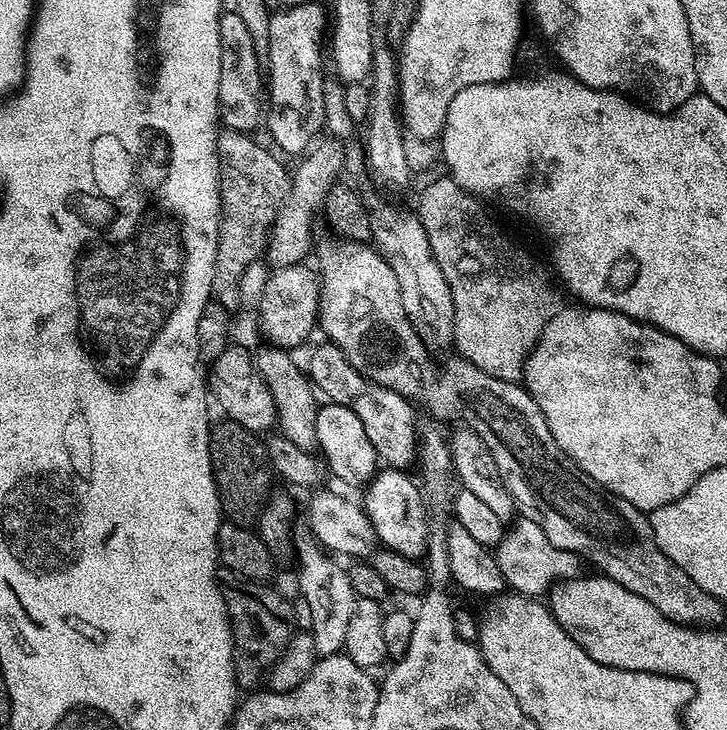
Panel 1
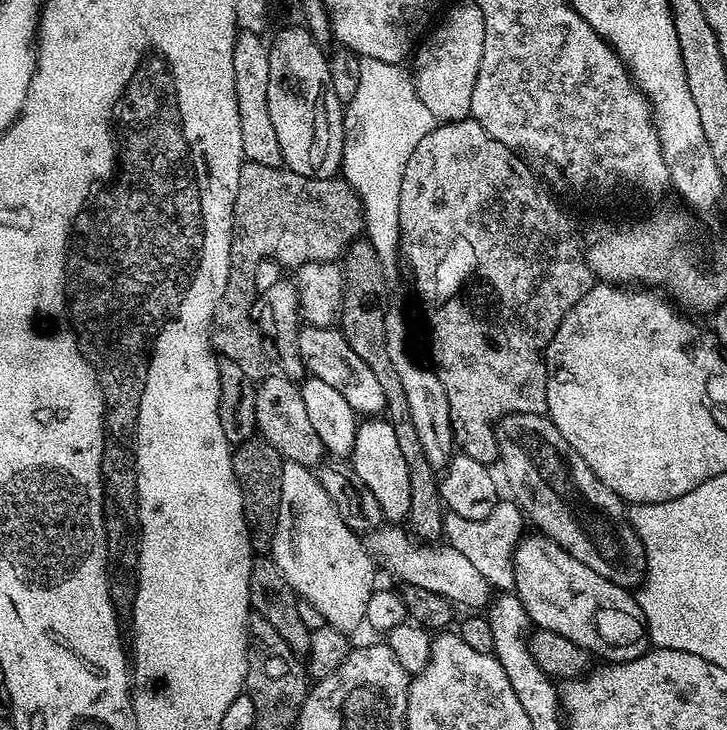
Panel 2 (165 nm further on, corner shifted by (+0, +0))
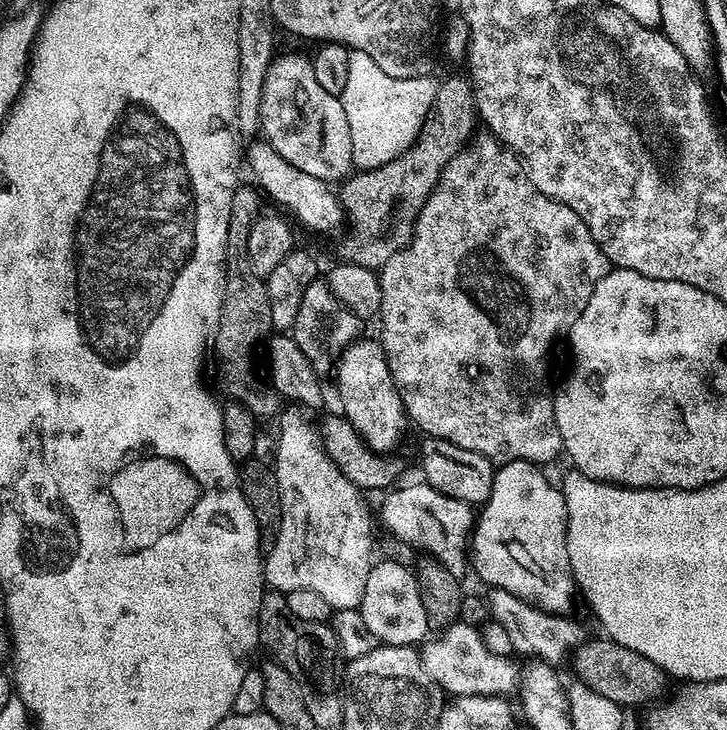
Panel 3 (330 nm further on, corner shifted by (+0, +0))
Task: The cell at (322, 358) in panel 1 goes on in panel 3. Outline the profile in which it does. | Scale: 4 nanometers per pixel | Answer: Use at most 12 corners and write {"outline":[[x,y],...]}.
{"outline":[[327,279],[306,286],[292,341],[331,373],[362,321]]}

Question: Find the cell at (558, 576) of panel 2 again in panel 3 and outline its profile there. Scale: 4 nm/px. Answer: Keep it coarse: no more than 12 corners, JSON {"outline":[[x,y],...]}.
{"outline":[[499,465],[470,564],[543,612],[578,596],[563,491]]}

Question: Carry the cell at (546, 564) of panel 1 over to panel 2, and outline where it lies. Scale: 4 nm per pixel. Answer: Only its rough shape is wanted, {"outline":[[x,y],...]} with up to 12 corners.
{"outline":[[518,505],[445,515],[443,539],[493,589],[515,589]]}

